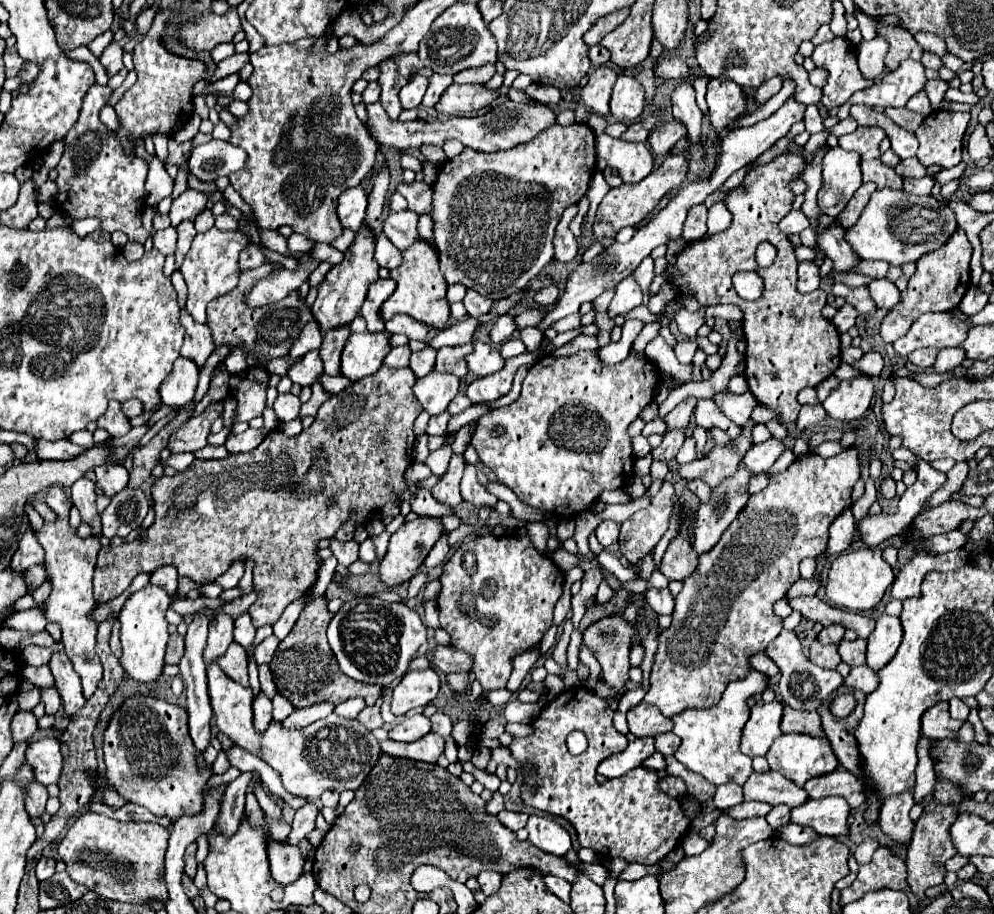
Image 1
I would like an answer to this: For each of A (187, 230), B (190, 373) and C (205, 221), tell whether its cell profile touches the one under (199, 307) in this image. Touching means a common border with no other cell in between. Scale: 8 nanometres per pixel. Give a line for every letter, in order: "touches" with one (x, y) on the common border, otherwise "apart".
A: touches (187, 251)
B: apart
C: touches (205, 231)

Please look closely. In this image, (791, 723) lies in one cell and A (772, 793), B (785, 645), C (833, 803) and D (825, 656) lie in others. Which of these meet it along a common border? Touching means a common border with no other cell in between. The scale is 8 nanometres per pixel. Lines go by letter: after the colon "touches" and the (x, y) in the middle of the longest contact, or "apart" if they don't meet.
A: apart
B: touches (798, 709)
C: apart
D: apart

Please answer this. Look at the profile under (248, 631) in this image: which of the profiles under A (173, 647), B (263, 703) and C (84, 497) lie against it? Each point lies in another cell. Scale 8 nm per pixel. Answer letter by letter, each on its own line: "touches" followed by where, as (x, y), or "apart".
A: apart
B: apart
C: apart

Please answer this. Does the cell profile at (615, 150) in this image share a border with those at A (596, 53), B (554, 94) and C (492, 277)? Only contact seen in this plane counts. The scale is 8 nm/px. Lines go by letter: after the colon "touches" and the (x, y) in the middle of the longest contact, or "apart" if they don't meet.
A: apart
B: apart
C: touches (594, 147)

